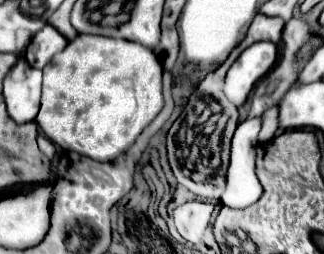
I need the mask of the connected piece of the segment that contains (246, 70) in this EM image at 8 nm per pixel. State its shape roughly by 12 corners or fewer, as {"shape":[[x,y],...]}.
{"shape":[[272,41],[250,45],[226,75],[224,93],[242,105],[278,61]]}

